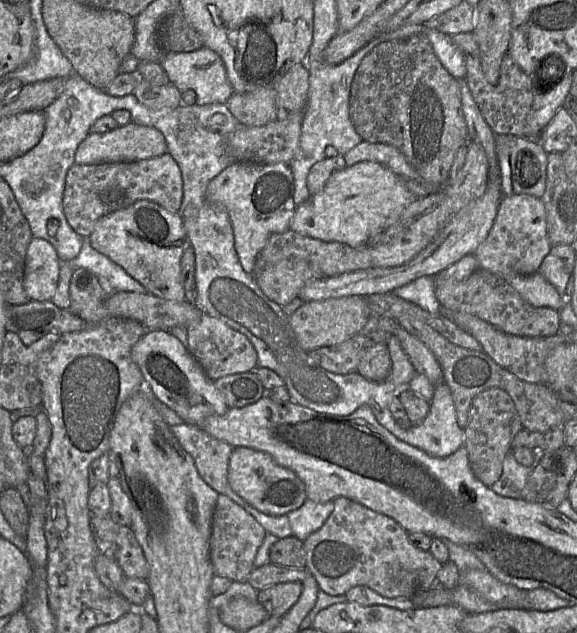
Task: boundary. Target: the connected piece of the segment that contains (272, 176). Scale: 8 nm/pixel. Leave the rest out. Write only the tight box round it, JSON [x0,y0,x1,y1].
[206,162,298,275]

